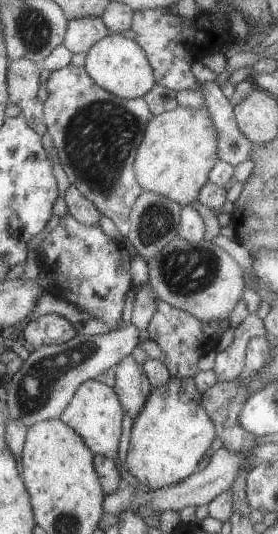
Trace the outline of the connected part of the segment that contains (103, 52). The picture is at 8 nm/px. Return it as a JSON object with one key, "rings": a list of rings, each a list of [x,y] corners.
{"rings":[[[110,34],[94,43],[87,52],[84,67],[95,84],[122,99],[144,97],[156,85],[146,52],[135,42],[135,39],[120,34]]]}

